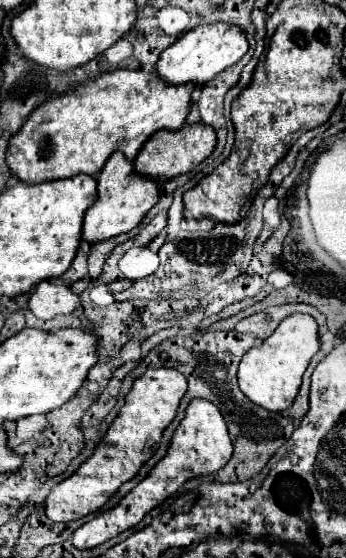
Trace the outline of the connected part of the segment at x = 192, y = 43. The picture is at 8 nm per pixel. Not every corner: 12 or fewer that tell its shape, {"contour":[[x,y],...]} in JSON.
{"contour":[[203,24],[159,56],[169,84],[201,86],[243,58],[239,26]]}

